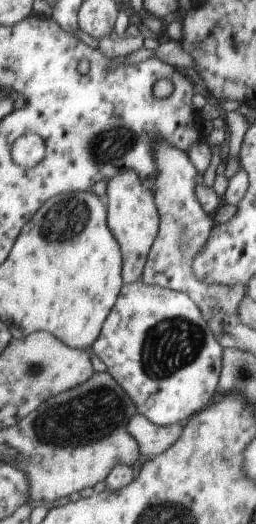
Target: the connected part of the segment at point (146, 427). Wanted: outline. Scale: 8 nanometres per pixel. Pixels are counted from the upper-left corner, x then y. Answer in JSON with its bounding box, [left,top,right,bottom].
[126,413,182,459]

